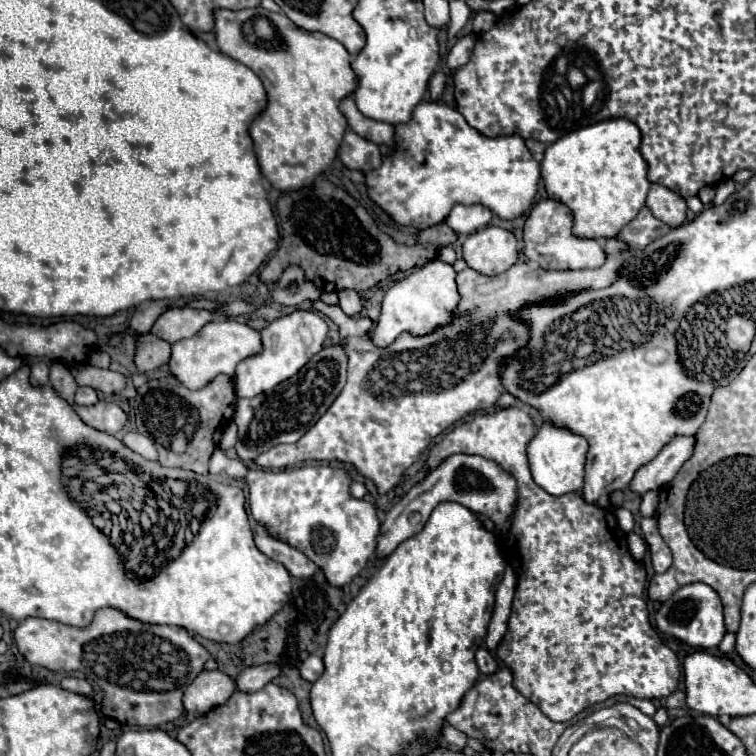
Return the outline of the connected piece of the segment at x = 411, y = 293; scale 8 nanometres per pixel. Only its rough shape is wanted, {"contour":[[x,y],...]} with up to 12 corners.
{"contour":[[431,260],[385,292],[371,342],[423,336],[457,306],[453,266]]}

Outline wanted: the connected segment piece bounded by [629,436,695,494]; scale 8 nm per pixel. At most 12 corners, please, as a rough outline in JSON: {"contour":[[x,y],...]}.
{"contour":[[671,440],[635,472],[629,488],[637,494],[671,482],[693,454],[693,440]]}

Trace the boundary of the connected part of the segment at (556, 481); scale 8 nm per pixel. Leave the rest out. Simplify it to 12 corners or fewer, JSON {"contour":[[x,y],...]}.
{"contour":[[551,422],[527,448],[553,496],[583,488],[587,440]]}

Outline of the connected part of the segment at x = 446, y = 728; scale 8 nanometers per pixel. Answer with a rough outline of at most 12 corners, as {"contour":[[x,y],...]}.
{"contour":[[443,724],[441,734],[447,744],[465,748],[467,736],[449,724]]}

